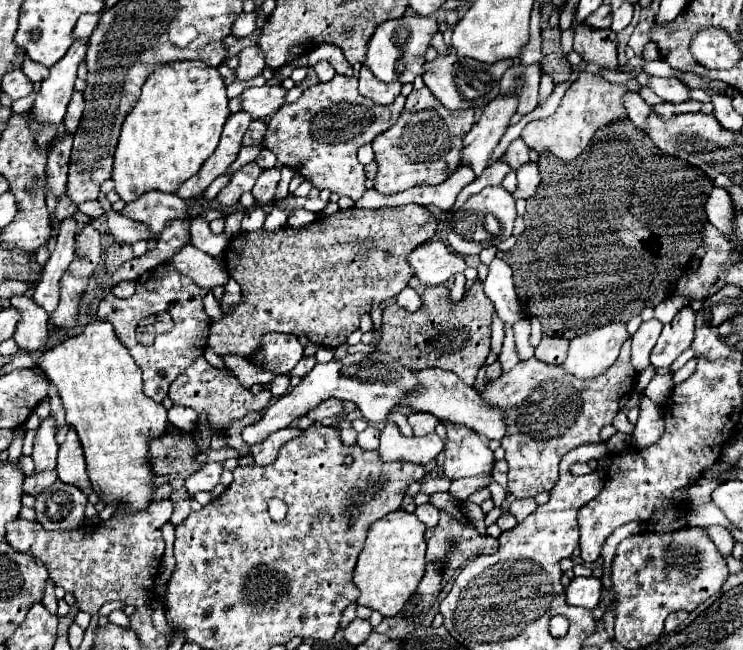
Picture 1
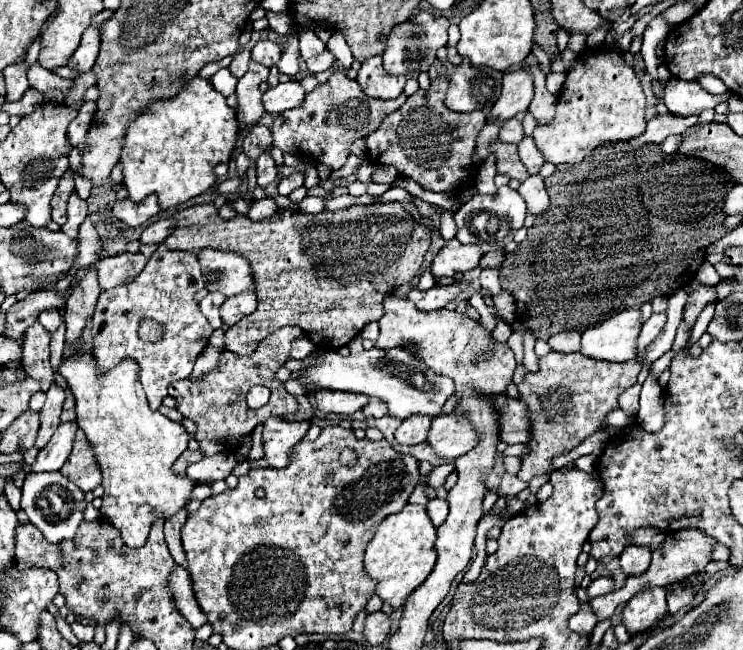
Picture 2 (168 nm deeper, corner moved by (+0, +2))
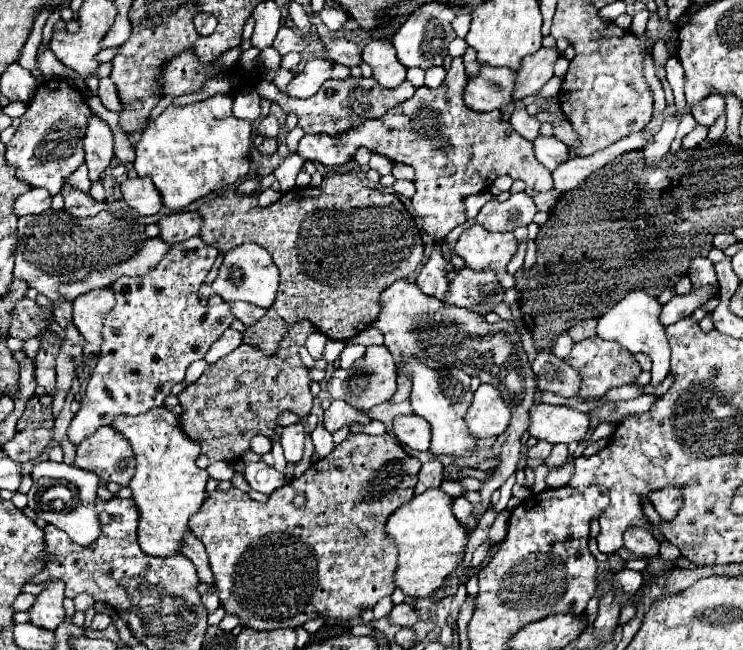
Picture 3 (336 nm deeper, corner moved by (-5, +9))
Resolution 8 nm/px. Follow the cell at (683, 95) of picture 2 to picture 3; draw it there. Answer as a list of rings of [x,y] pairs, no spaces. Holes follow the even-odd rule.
[[[710,95],[700,105],[692,107],[692,115],[700,125],[712,127],[720,115],[726,113],[726,99],[722,95]]]

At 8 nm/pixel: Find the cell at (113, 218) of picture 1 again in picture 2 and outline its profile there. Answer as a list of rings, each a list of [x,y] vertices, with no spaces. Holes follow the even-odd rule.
[[[173,218],[155,220],[155,222],[151,222],[151,224],[143,230],[139,242],[141,242],[141,244],[161,244],[161,242],[171,234],[173,228],[175,228],[175,220],[173,220]]]

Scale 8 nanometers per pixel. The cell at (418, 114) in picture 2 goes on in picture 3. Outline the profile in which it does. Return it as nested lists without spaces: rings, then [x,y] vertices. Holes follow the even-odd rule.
[[[454,57],[452,67],[438,89],[418,87],[412,99],[396,105],[380,119],[360,123],[344,135],[304,135],[296,153],[306,161],[338,167],[348,163],[356,149],[366,147],[372,153],[388,157],[390,161],[410,165],[416,173],[416,195],[412,197],[414,211],[420,215],[424,231],[440,243],[456,225],[466,223],[464,199],[484,191],[500,175],[522,179],[530,197],[554,187],[552,173],[538,163],[532,143],[520,137],[508,121],[502,121],[500,111],[478,113],[464,105],[466,81],[464,61],[462,57]]]

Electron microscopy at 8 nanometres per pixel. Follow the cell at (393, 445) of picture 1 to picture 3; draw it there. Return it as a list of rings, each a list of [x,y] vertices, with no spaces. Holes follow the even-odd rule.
[[[482,383],[474,393],[474,403],[466,415],[470,431],[480,439],[494,437],[508,427],[510,419],[510,409],[502,401],[500,391],[488,383]]]

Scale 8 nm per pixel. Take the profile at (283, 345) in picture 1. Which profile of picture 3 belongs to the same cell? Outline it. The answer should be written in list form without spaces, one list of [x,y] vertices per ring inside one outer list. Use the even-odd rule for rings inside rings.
[[[314,331],[314,333],[308,337],[308,341],[306,341],[306,349],[308,349],[308,353],[310,353],[314,359],[322,359],[326,341],[328,341],[328,337],[326,337],[324,333]]]

